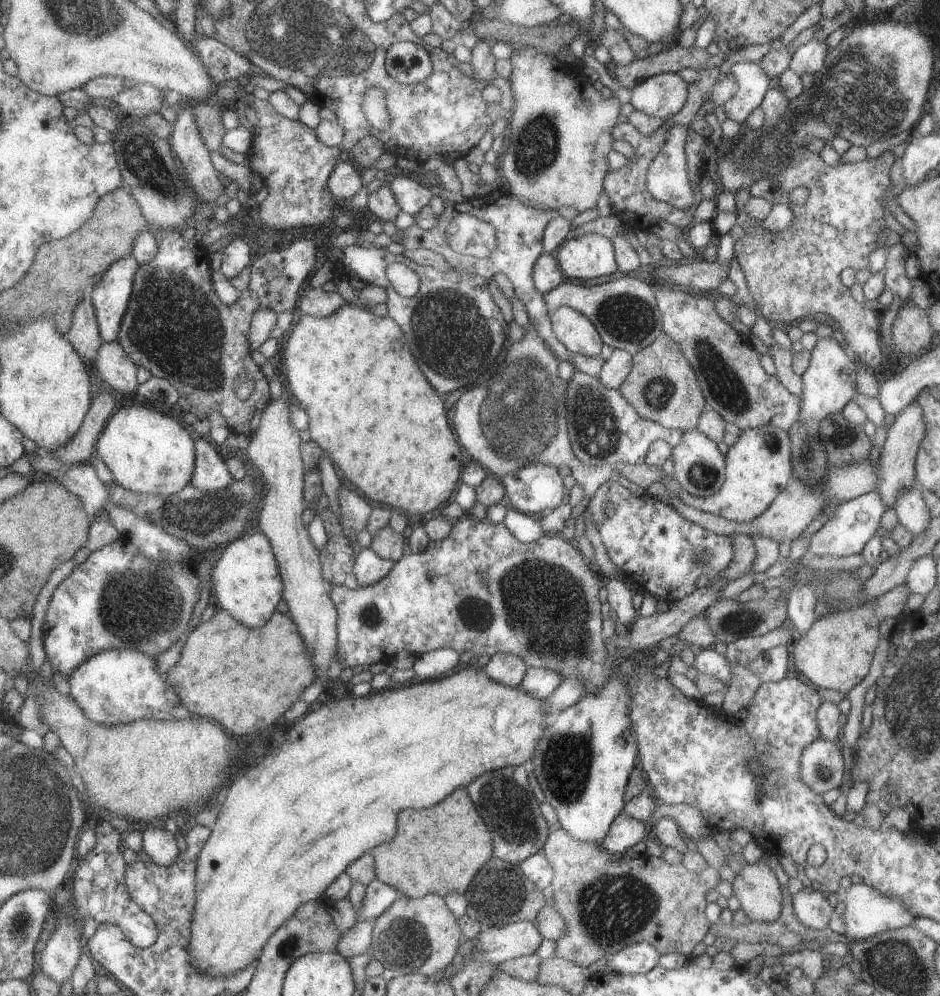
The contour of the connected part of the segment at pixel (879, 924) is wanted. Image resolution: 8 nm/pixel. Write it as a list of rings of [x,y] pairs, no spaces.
[[[851,883],[851,886],[846,888],[842,893],[844,904],[844,923],[845,923],[845,938],[847,942],[855,942],[855,940],[865,940],[869,936],[881,934],[889,929],[897,929],[906,927],[913,922],[911,912],[907,912],[907,908],[903,906],[903,902],[895,896],[887,896],[865,883]]]

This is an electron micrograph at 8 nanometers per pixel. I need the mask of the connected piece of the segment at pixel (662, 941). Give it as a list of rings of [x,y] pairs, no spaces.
[[[554,828],[548,832],[542,846],[547,862],[551,864],[553,878],[546,885],[552,907],[565,922],[565,932],[555,942],[555,957],[565,958],[573,964],[587,968],[589,964],[615,954],[629,944],[647,942],[660,955],[677,952],[687,956],[701,942],[709,926],[704,915],[705,894],[721,881],[714,868],[707,865],[701,872],[687,870],[682,864],[670,865],[659,857],[640,855],[630,858],[626,853],[611,854],[600,844],[581,842],[571,838],[565,830]]]

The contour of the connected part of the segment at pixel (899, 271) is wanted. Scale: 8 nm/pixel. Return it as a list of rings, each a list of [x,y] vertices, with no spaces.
[[[898,242],[888,248],[886,261],[882,273],[884,274],[884,285],[892,294],[896,294],[901,299],[902,304],[908,302],[913,292],[913,280],[904,274],[903,254],[908,256],[907,248]]]

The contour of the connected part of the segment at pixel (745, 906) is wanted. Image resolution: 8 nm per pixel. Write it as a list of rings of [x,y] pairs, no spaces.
[[[767,852],[755,862],[740,865],[732,881],[732,894],[750,921],[769,924],[781,914],[782,896],[776,874],[769,868]]]

